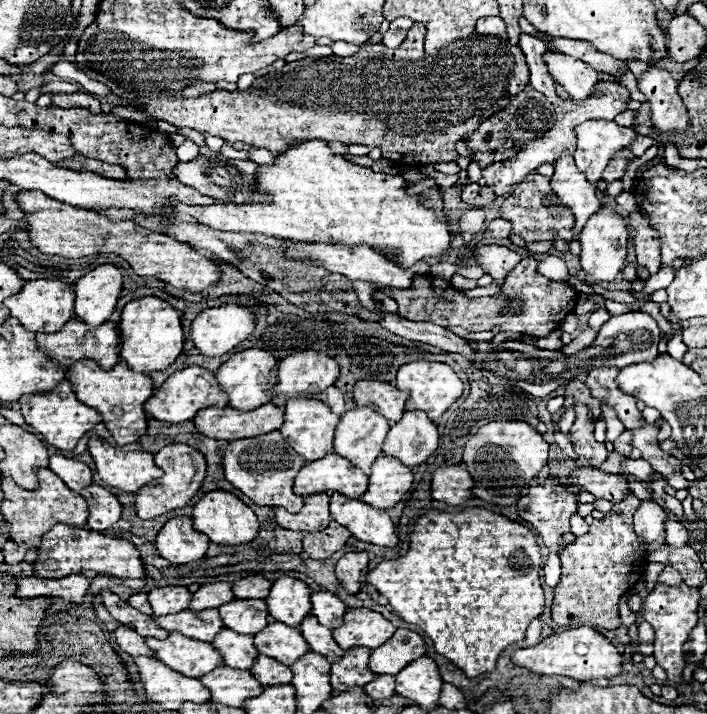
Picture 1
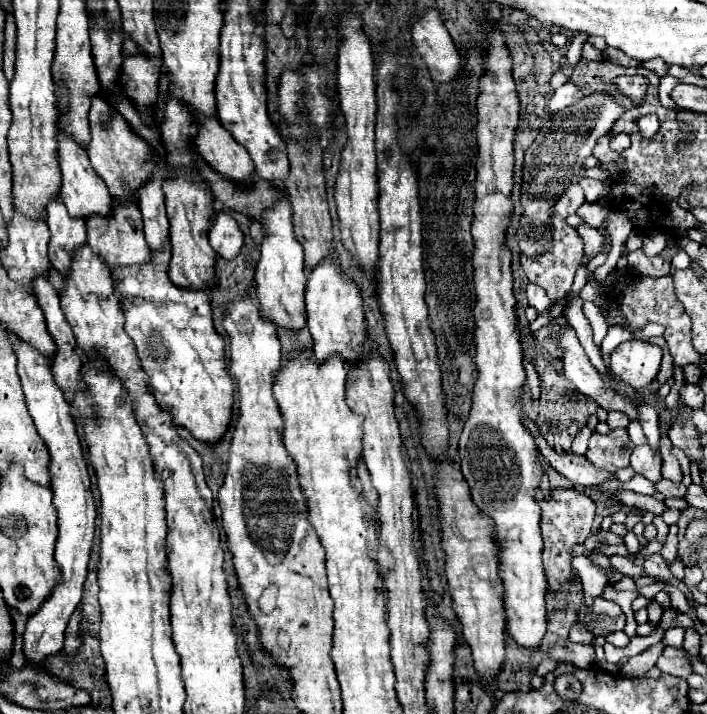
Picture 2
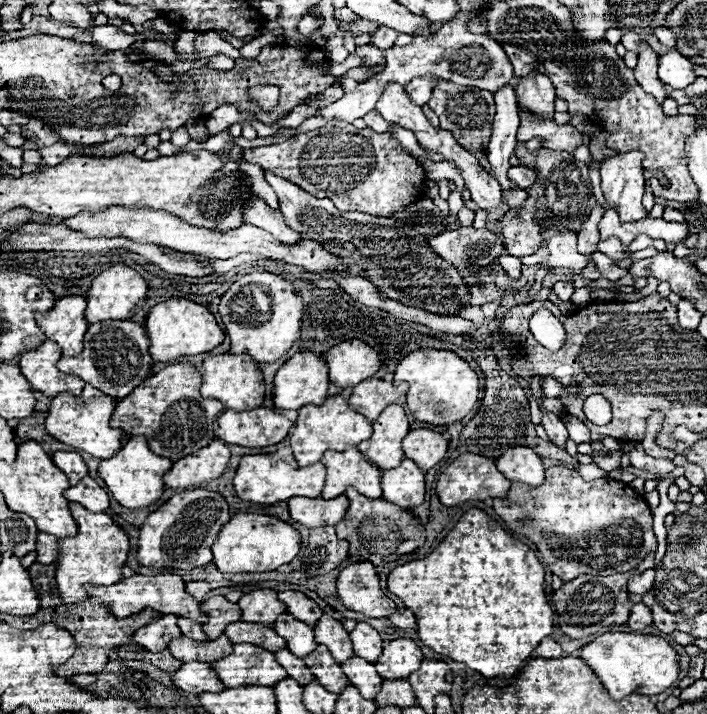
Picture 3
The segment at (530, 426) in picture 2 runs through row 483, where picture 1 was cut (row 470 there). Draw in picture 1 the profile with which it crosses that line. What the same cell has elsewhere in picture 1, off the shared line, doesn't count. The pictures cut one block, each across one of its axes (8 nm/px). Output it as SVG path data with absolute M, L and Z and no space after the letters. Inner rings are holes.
M592 466L574 468L568 476L568 484L594 494L596 498L606 498L612 504L620 502L630 492L628 482L620 474L608 474Z

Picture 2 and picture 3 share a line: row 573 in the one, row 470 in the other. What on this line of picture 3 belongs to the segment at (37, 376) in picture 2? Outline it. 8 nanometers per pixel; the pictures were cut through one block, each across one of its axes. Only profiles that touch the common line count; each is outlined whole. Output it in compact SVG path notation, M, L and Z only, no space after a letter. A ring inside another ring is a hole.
M54 452L52 460L66 474L70 486L74 486L76 482L80 482L84 476L88 476L86 464L84 464L82 456L76 454L76 452Z

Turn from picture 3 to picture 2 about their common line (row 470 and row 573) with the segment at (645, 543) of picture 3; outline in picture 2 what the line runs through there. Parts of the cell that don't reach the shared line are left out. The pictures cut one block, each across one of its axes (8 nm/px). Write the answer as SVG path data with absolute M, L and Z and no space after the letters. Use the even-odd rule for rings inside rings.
M538 488L534 498L542 508L542 534L544 534L544 570L548 576L548 588L556 592L564 582L572 582L576 572L572 568L572 550L592 534L596 504L590 496L574 490L574 488L556 488L550 490L550 498L544 498L542 490Z

